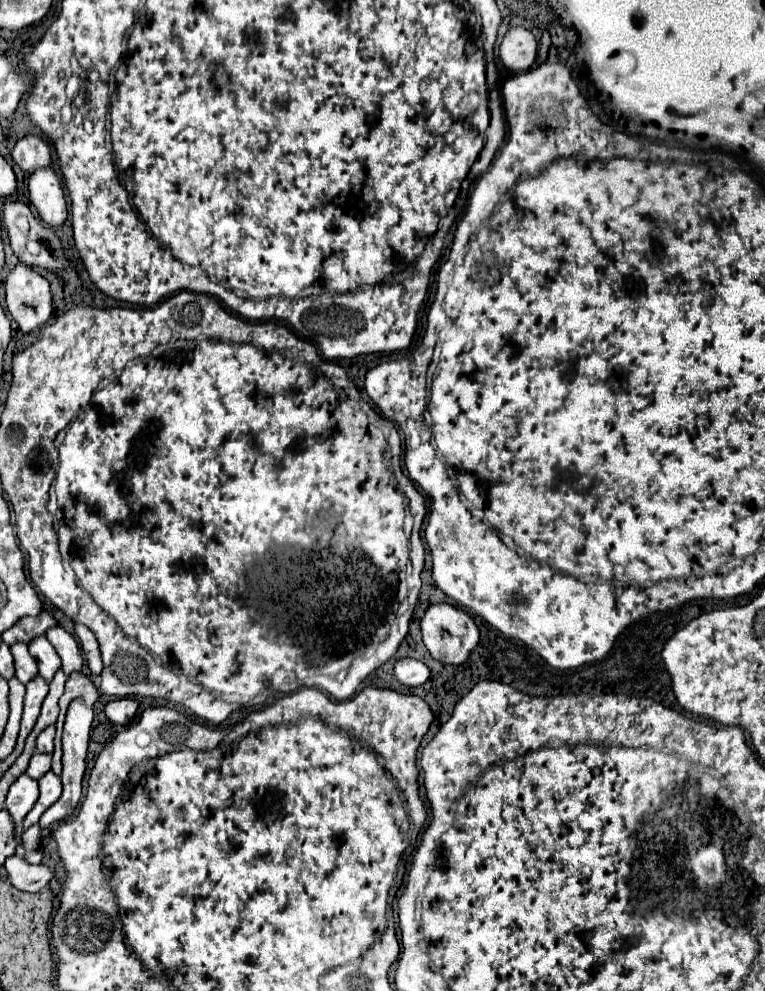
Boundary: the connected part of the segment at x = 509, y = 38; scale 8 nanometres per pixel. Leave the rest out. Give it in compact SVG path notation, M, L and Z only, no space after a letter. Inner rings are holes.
M521 26L511 28L501 46L499 46L499 58L503 66L513 74L523 74L531 68L537 56L537 42L533 34Z

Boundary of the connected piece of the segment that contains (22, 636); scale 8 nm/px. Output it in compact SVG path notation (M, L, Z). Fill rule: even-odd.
M41 612L39 616L27 616L23 620L19 620L19 624L15 624L11 630L7 630L3 634L3 642L7 646L13 646L17 642L29 644L31 640L35 640L37 636L45 636L49 628L57 626L55 618L49 612Z

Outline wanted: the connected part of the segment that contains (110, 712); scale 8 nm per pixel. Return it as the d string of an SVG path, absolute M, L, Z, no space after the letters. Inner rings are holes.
M117 698L105 706L105 716L121 726L129 726L137 712L137 700L133 698Z

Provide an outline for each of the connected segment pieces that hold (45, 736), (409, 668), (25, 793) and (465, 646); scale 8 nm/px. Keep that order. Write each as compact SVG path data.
M47 726L37 738L37 750L51 754L53 752L53 738L55 738L55 726Z
M401 658L395 662L395 676L401 684L409 686L409 688L415 688L415 686L421 686L423 682L427 682L429 678L429 668L421 662L421 660L415 660L415 658Z
M21 774L15 784L11 784L7 800L5 800L5 810L9 812L9 816L13 818L15 828L21 826L23 818L27 816L27 812L33 808L33 804L39 798L39 786L37 780L29 778L27 774Z
M437 602L427 608L425 616L421 618L421 632L423 644L429 650L429 654L443 664L463 664L479 642L479 628L473 622L473 616L467 610L447 602Z

